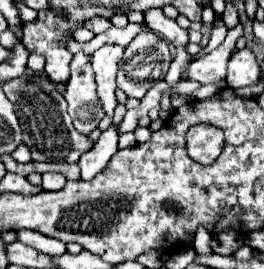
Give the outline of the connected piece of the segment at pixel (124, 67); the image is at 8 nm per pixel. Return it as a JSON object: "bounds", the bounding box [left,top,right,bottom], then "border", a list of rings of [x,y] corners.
{"bounds":[117,30,169,98],"border":[[[145,30],[127,44],[117,70],[117,86],[127,96],[143,98],[145,92],[167,74],[169,62],[167,42]]]}

